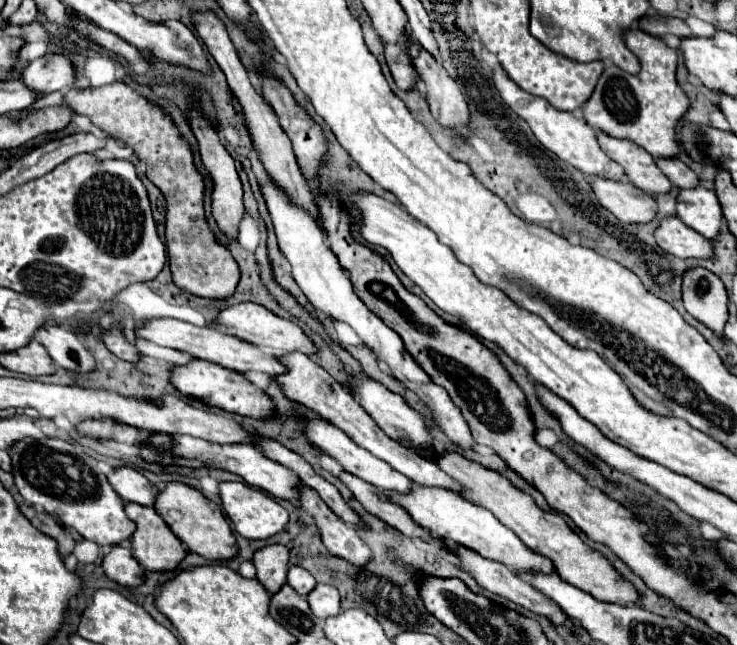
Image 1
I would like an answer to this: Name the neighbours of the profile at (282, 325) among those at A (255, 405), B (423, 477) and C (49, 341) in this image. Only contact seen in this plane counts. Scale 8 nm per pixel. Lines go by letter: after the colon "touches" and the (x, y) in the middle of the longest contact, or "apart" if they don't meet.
A: apart
B: touches (293, 352)
C: apart

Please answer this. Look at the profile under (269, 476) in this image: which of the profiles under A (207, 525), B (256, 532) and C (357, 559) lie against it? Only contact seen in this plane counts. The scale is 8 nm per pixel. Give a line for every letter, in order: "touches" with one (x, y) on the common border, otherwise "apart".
A: apart
B: touches (261, 489)
C: touches (299, 495)

